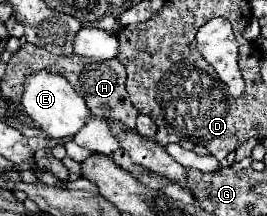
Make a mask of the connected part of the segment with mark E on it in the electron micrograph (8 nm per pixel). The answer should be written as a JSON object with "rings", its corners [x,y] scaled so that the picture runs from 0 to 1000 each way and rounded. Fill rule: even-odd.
{"rings":[[[139,329],[101,356],[86,431],[86,505],[199,644],[236,644],[296,616],[296,597],[311,597],[326,551],[348,532],[318,486],[318,458],[288,440],[288,421],[258,394],[258,375],[184,329]]]}

